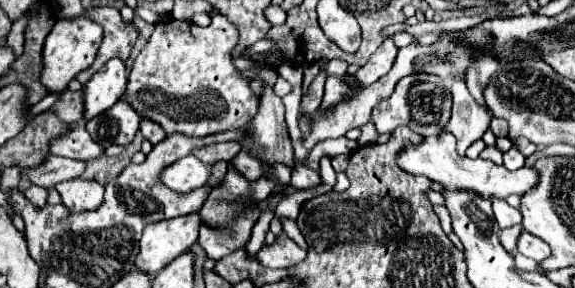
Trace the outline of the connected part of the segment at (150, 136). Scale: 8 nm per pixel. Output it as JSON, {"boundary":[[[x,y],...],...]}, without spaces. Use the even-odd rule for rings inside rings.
{"boundary":[[[142,119],[142,123],[140,123],[140,133],[142,133],[144,139],[148,139],[152,145],[156,145],[158,141],[162,141],[162,137],[166,137],[164,129],[162,129],[158,123],[148,121],[148,119]]]}

